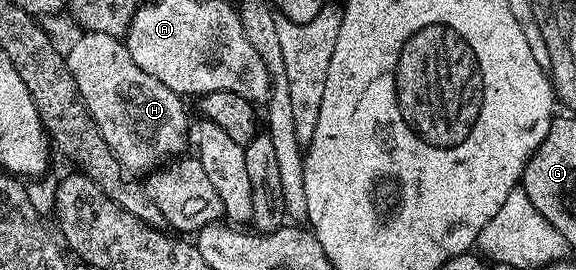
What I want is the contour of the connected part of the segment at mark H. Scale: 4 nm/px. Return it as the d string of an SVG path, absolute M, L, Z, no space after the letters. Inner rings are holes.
M93 32L79 33L79 38L65 51L64 57L72 76L78 85L78 95L84 100L88 112L92 112L92 120L100 128L104 140L108 140L108 148L120 160L127 171L146 170L154 172L163 165L166 154L182 154L186 150L186 142L192 138L192 122L186 115L183 95L166 87L156 78L136 64L129 51L127 43L115 40L111 34L95 34Z

